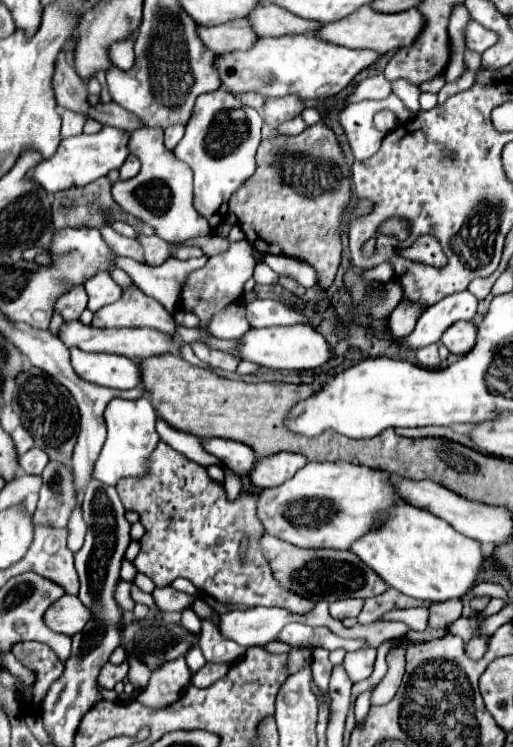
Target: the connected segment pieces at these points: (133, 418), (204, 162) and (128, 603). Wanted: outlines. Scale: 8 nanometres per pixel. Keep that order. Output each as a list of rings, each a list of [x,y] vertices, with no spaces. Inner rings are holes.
[[[114,398],[106,406],[104,418],[108,426],[108,440],[104,442],[104,448],[96,462],[94,478],[108,486],[116,486],[122,478],[146,476],[150,452],[154,452],[154,448],[160,442],[160,436],[156,432],[156,412],[150,400],[148,398],[138,398],[138,400]]]
[[[218,88],[202,94],[196,100],[186,134],[174,148],[176,158],[186,162],[194,172],[194,208],[216,228],[226,216],[228,200],[238,186],[254,174],[256,148],[260,144],[262,118],[254,108],[248,108],[232,92]]]
[[[120,580],[118,582],[118,588],[116,588],[116,602],[118,602],[118,606],[126,612],[126,616],[130,616],[130,612],[134,610],[134,600],[132,600],[132,596],[130,596],[130,584],[128,582],[124,582],[124,580]]]

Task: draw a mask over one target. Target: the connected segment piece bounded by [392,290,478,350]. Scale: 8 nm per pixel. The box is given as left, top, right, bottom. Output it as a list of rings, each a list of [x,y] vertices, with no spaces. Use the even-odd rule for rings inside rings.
[[[468,290],[446,296],[420,316],[416,328],[408,336],[392,338],[392,340],[406,350],[418,350],[428,344],[440,342],[442,332],[450,324],[458,320],[472,320],[476,314],[476,306],[478,306],[478,300]]]

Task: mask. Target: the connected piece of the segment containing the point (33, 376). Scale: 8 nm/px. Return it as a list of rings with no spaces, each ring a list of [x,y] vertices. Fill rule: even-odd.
[[[30,368],[16,378],[12,404],[18,404],[24,428],[28,428],[28,432],[34,436],[36,446],[46,450],[50,460],[68,462],[72,458],[78,438],[78,406],[74,404],[74,396],[70,396],[62,384],[40,368]]]

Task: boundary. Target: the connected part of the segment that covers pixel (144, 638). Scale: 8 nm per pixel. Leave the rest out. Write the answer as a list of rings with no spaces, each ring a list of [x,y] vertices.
[[[164,620],[122,622],[122,646],[128,654],[146,662],[152,670],[164,662],[184,656],[196,644],[196,636],[180,624],[166,624]]]

